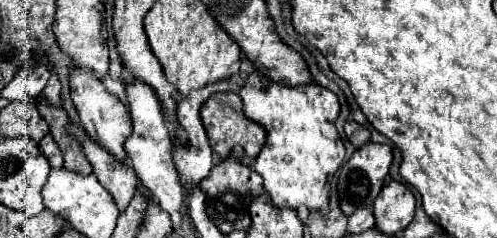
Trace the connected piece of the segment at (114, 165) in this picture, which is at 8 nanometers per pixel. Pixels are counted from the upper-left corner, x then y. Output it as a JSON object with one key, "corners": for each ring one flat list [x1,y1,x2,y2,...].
{"corners":[[71,125,71,133,83,145,85,155,87,155,89,163,93,165,93,173,97,175,99,183,111,193,113,201,117,203,117,209,125,211,129,201,133,199,133,195,137,191,137,183,139,183,133,167,129,167,127,163,115,161,105,149,101,149,101,145,91,141,75,125]]}

